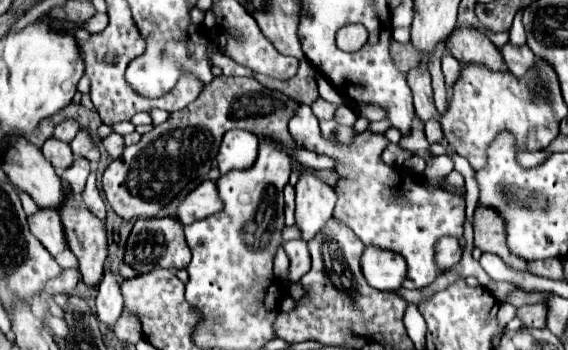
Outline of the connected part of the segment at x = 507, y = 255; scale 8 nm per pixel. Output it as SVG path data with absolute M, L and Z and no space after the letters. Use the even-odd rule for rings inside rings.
M476 206L474 214L474 246L482 252L498 254L506 266L518 272L528 272L528 260L516 258L508 250L506 244L506 230L504 230L504 216L498 210L492 210L490 206Z

